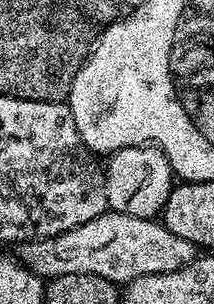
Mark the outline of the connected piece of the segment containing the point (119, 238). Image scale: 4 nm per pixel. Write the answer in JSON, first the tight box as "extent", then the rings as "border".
{"extent":[18,210,198,284],"border":[[[108,210],[80,227],[49,238],[19,243],[18,260],[39,278],[51,280],[71,274],[93,274],[117,284],[127,284],[138,276],[174,272],[189,266],[198,257],[198,248],[182,236],[174,236],[163,221],[156,218],[126,216]]]}

